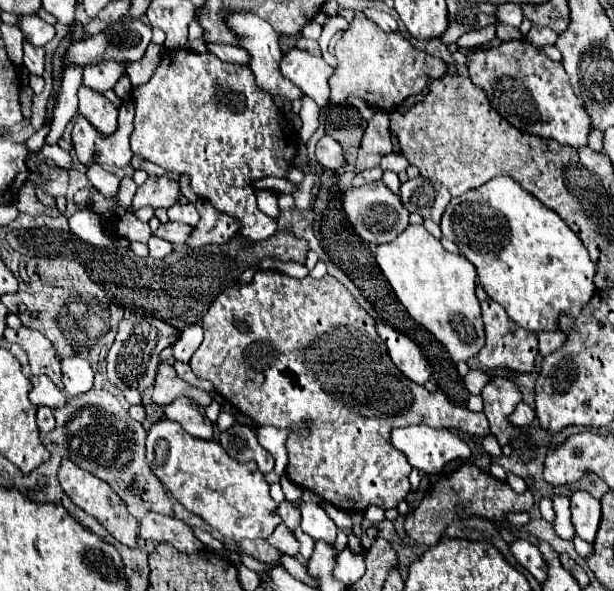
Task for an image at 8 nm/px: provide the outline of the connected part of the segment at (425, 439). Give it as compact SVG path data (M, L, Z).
M407 426L407 428L397 428L391 432L391 444L395 448L399 448L405 456L407 462L417 468L421 474L435 474L441 472L443 466L455 458L469 458L471 450L469 446L455 436L453 432L445 430L445 428L429 428L429 426Z

